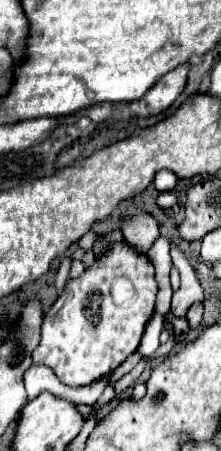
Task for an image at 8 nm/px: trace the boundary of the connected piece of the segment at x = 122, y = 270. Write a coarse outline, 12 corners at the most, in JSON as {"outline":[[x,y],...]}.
{"outline":[[117,242],[47,310],[33,364],[67,386],[141,342],[159,284]]}

